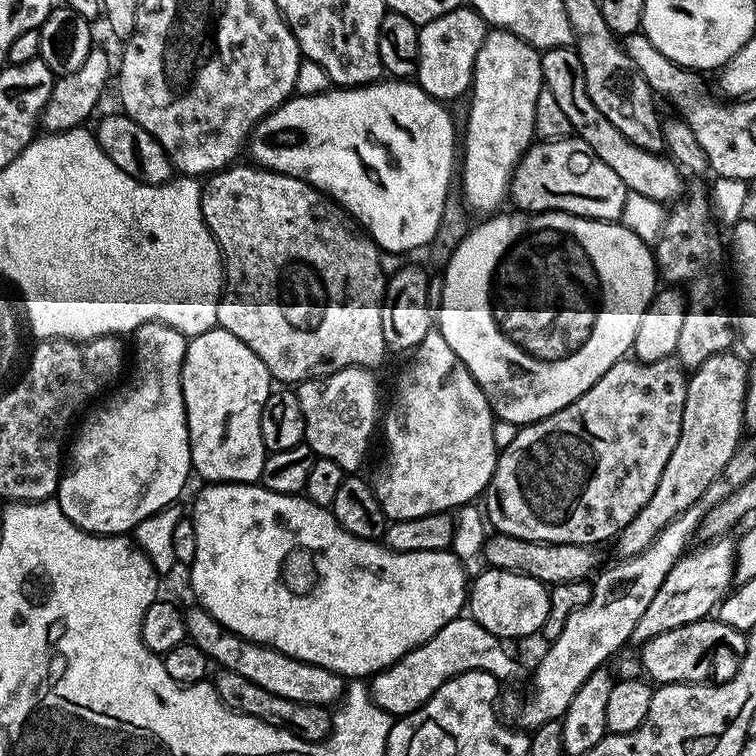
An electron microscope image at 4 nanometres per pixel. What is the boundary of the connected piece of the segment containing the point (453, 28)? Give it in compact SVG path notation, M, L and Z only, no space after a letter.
M461 6L450 10L450 14L442 14L442 18L434 18L434 22L419 25L418 66L414 77L430 98L441 102L456 100L472 87L474 62L478 58L478 50L486 35L483 18L470 7Z

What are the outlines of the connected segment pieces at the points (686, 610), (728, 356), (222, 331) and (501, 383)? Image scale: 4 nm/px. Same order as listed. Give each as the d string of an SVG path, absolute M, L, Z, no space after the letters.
M725 534L705 544L708 545L682 556L671 568L670 574L663 580L658 593L654 594L653 601L646 606L645 613L634 628L630 638L633 645L642 646L658 634L705 619L710 614L708 612L711 609L713 611L727 595L735 577L735 539Z
M731 351L714 354L714 358L706 358L706 362L688 376L678 446L674 446L650 502L646 502L640 513L615 537L614 545L621 557L642 554L668 523L690 510L690 506L706 494L710 482L717 480L726 462L734 458L746 432L744 403L748 393L748 364L732 355Z
M217 326L188 340L188 349L182 362L182 378L180 381L182 382L184 409L188 419L188 445L192 455L192 472L195 475L200 475L201 481L204 482L215 482L218 484L257 483L262 474L262 466L266 455L264 443L262 442L262 406L266 406L266 398L271 394L274 387L272 375L266 370L266 362L262 362L262 358L258 358L258 354L254 354L254 350L250 350L250 346L246 346L246 342L242 342L242 338L234 338L234 334L230 334L230 330Z
M512 210L509 216L500 215L489 215L485 224L480 224L477 228L475 225L461 240L449 260L448 267L442 272L444 293L438 311L438 331L442 338L446 338L446 342L450 342L450 350L454 350L458 358L462 358L466 370L470 370L478 386L487 394L493 413L501 420L523 426L570 406L570 402L586 394L586 390L590 390L590 386L594 386L594 382L598 382L598 378L602 378L602 374L606 374L610 366L629 355L634 334L638 334L638 322L642 322L642 314L648 309L648 303L657 291L658 269L653 249L644 244L638 234L625 228L623 223L587 220L584 216L572 216L568 212Z

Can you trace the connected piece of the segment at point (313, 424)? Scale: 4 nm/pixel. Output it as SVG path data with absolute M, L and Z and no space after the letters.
M343 368L329 376L319 376L317 380L304 380L295 389L306 422L304 443L311 446L319 459L338 462L345 474L361 471L372 431L378 428L382 400L380 404L376 375L375 371L366 368Z

